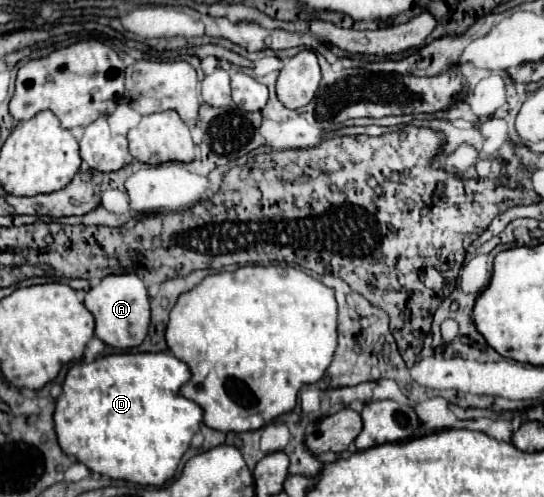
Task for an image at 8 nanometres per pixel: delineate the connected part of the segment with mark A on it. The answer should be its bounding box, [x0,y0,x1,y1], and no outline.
[85,273,149,349]

